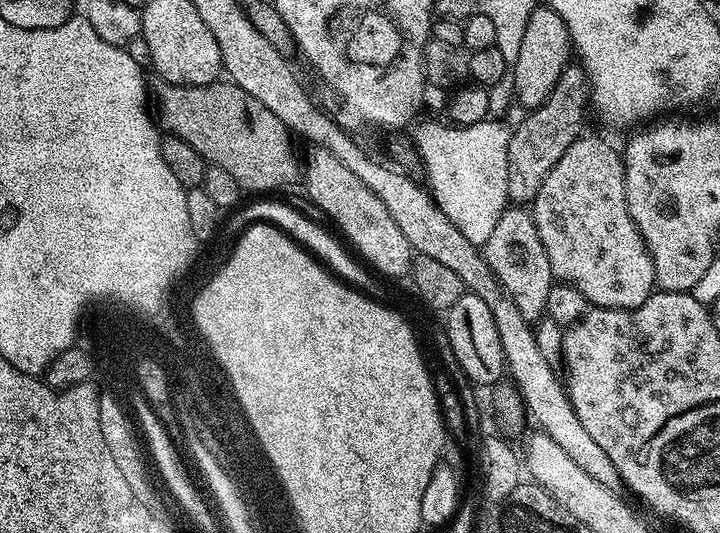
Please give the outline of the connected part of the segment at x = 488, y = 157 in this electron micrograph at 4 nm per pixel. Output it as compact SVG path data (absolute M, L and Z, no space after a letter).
M500 118L461 125L423 120L415 125L414 143L419 163L422 168L424 164L424 172L428 175L426 187L442 214L446 214L446 218L450 218L472 244L483 246L510 204L508 151L512 128L504 125L505 121Z

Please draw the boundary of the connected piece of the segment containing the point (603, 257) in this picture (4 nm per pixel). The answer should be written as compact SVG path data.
M581 135L558 158L530 211L559 283L582 290L589 305L598 308L637 308L656 288L654 262L626 206L621 153L602 137L588 135Z

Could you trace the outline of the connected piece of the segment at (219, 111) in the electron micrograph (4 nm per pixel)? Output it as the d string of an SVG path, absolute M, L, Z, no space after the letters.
M237 84L157 85L154 112L163 131L184 139L209 165L226 170L245 193L276 192L301 179L302 160L296 157L293 133L258 98L250 98Z

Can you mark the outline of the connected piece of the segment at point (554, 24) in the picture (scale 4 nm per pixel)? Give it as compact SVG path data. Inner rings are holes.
M547 6L535 8L530 14L530 22L526 22L522 46L518 46L518 54L510 64L515 103L525 104L525 109L531 110L546 102L546 98L550 98L550 90L558 86L558 78L562 78L564 71L570 67L573 56L572 35L570 30L566 30L566 22L558 18L553 8Z

